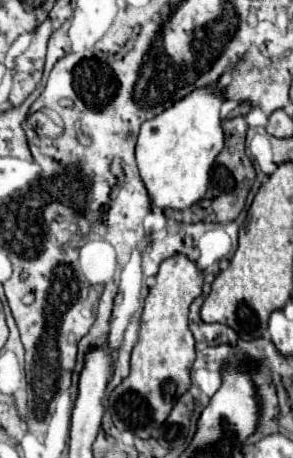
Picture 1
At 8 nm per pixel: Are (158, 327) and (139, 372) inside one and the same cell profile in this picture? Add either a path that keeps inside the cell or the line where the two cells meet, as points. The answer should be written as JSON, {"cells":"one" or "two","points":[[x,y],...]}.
{"cells":"one","points":[[152,352]]}

